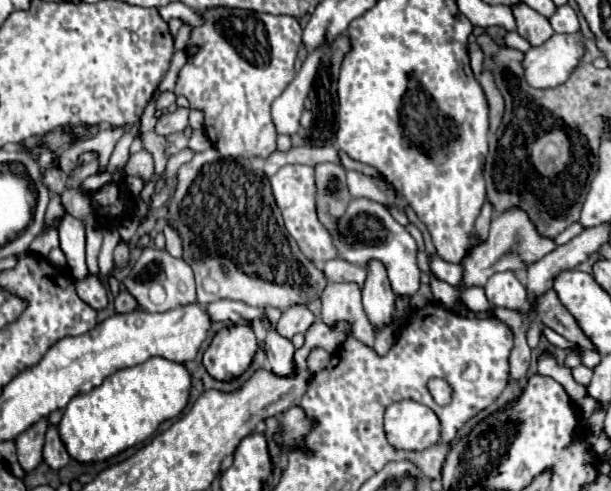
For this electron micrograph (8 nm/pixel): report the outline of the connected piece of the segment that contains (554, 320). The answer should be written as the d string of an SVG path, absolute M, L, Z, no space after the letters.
M552 289L542 299L538 299L538 317L546 327L556 331L564 339L580 345L582 349L592 349L592 341L588 341L588 337L584 337L584 333L580 333L580 325L568 313L568 309L564 309L564 305L560 305L560 299L556 297L556 293Z

